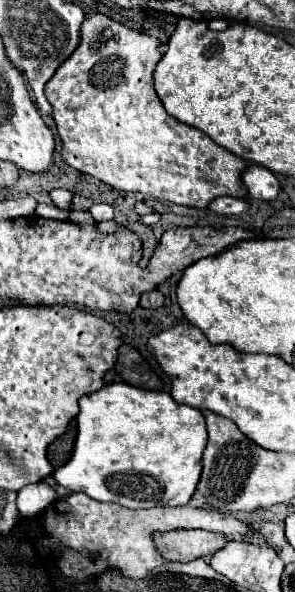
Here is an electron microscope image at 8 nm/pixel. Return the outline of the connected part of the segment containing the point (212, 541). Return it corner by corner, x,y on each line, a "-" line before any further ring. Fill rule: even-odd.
175,529
165,533
153,533
153,541
161,557
165,557
167,561
193,561
197,557
215,553
217,547
221,549
227,539
219,533
209,533
201,529

